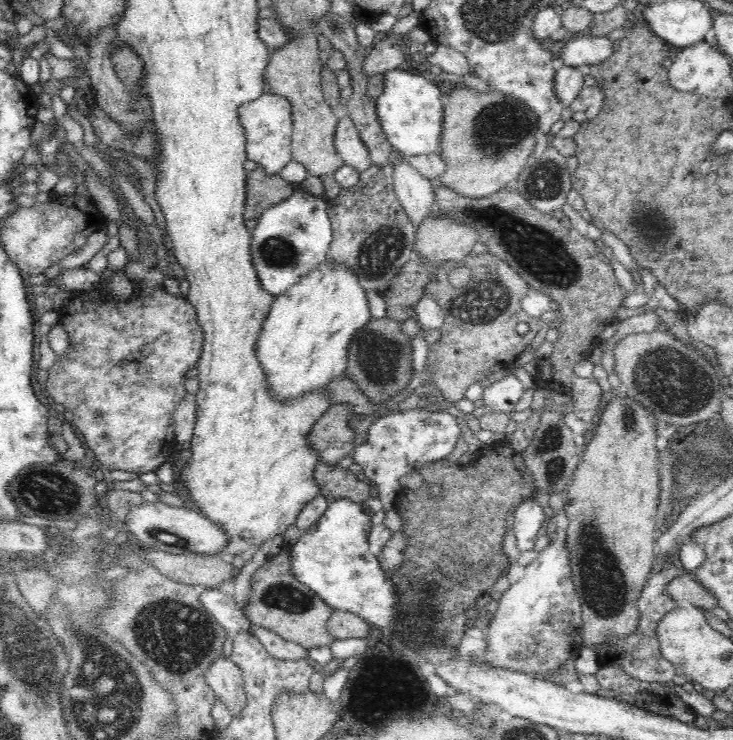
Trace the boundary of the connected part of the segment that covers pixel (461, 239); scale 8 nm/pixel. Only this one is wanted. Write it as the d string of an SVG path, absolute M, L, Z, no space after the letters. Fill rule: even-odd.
M428 216L417 227L415 255L426 258L434 266L442 266L451 261L459 262L472 254L472 249L478 240L480 235L474 228L466 227L452 219Z

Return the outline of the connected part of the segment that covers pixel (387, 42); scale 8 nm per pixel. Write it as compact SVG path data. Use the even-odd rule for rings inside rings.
M391 34L373 44L368 56L364 57L362 70L370 77L383 74L387 70L397 69L409 57L400 39Z

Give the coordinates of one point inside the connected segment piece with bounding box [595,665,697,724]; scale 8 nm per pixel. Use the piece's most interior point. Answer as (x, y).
(657, 698)

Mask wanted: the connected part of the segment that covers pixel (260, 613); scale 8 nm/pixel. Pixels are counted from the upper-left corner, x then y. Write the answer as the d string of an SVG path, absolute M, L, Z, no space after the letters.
M289 548L274 556L268 563L263 563L251 576L250 598L246 604L245 615L251 624L268 628L284 640L296 642L307 650L330 646L335 638L327 631L326 623L333 612L334 608L296 580L290 568Z

